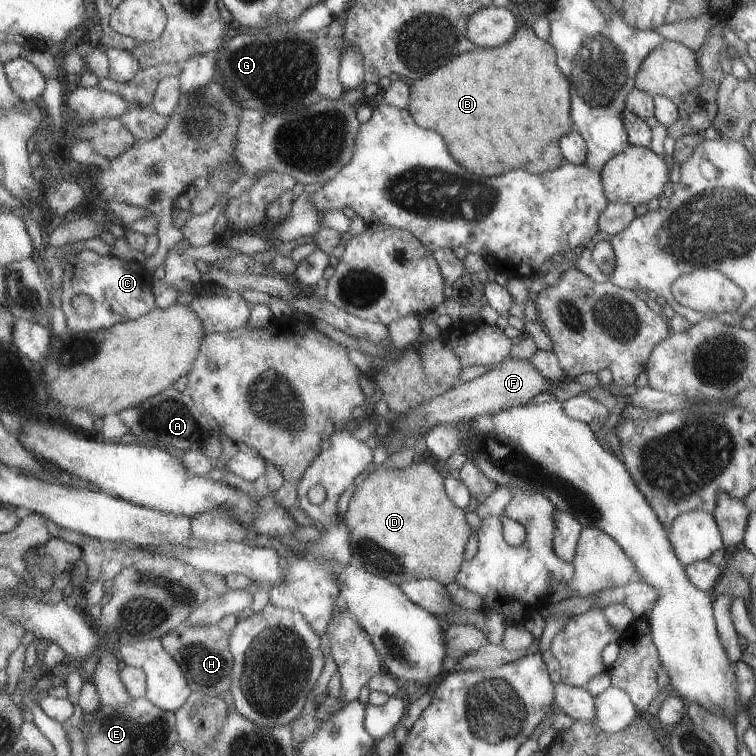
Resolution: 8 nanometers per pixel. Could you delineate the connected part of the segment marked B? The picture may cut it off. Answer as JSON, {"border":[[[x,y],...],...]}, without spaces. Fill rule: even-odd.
{"border":[[[520,25],[516,32],[497,48],[475,48],[475,52],[465,52],[463,56],[455,56],[454,59],[438,67],[435,71],[423,76],[423,79],[412,82],[411,99],[408,112],[414,117],[415,123],[426,130],[439,132],[443,140],[447,140],[447,148],[451,148],[451,156],[467,168],[467,172],[475,172],[477,176],[497,176],[511,168],[523,168],[530,174],[537,175],[558,168],[562,163],[558,143],[572,129],[569,110],[569,86],[567,80],[561,76],[561,72],[555,66],[555,54],[553,48],[543,40],[536,38],[530,28]]]}

